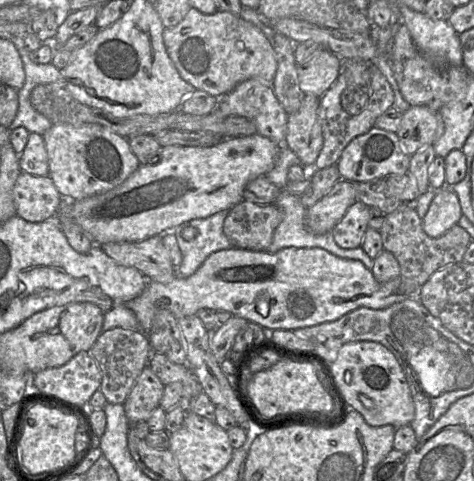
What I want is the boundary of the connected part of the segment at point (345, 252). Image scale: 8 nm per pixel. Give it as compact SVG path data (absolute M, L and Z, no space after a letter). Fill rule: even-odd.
M281 191L275 200L282 214L282 220L274 231L268 253L276 253L284 248L321 248L344 259L358 260L369 270L372 268L371 259L362 248L341 248L336 244L332 235L313 234L305 226L306 210L300 202L300 196L293 196Z

